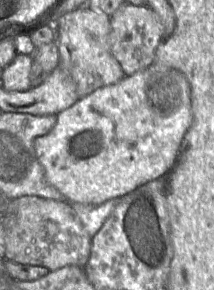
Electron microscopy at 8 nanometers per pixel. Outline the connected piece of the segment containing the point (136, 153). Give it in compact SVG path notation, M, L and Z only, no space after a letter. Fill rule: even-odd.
M153 63L115 84L96 89L60 112L51 131L34 140L34 149L47 182L68 202L99 205L163 177L174 165L192 121L191 88L186 76L174 68Z

